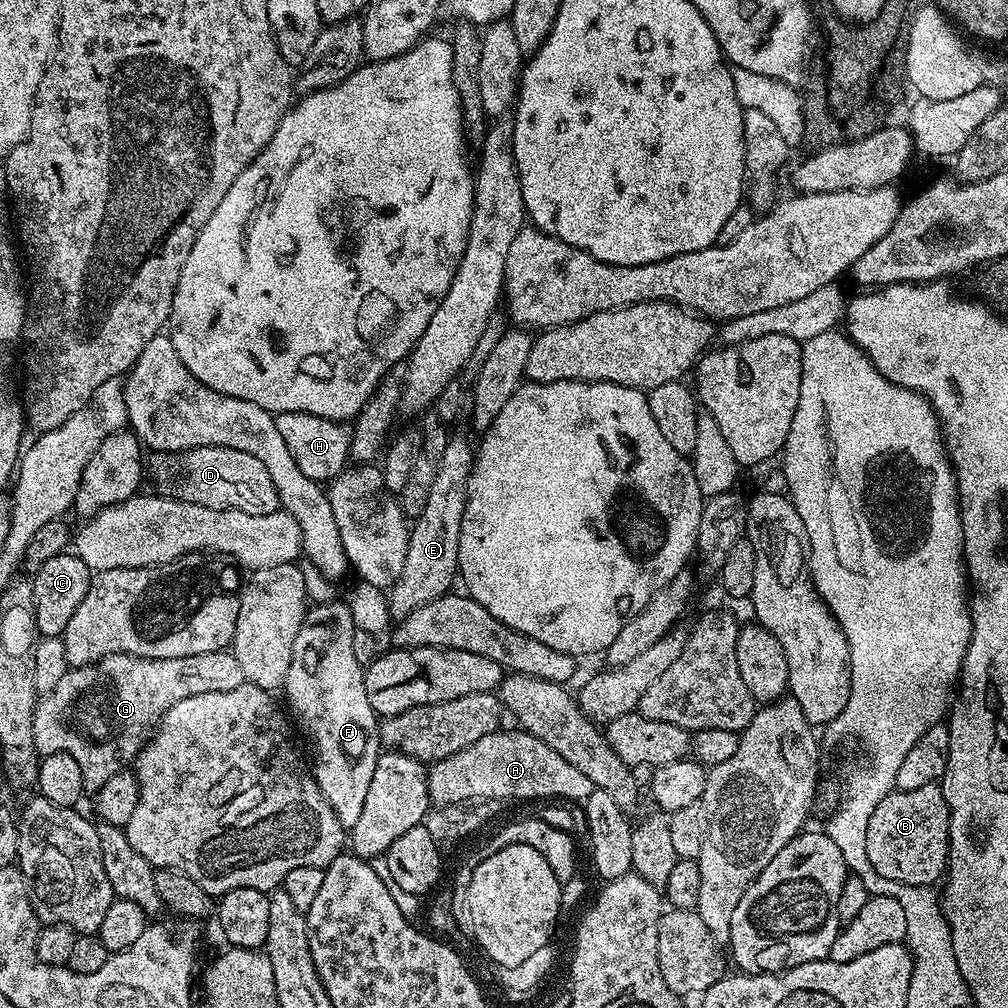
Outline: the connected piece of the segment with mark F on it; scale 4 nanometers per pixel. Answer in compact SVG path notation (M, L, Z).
M331 602L327 604L317 604L309 607L304 614L304 621L298 630L298 638L294 638L294 654L290 658L290 670L286 674L282 685L282 692L288 695L288 704L296 711L296 716L300 719L300 724L306 731L312 735L312 744L316 747L316 768L314 764L314 775L318 786L322 790L322 794L330 806L334 810L340 823L344 825L345 829L351 830L354 822L358 822L358 814L362 814L362 806L366 802L366 790L370 786L370 778L374 774L374 766L376 765L376 757L382 751L380 743L380 733L378 731L378 717L376 712L370 706L370 698L366 698L366 686L364 685L364 669L365 665L358 662L358 658L354 658L354 653L351 645L351 640L354 639L354 630L356 626L351 620L351 610L347 603Z

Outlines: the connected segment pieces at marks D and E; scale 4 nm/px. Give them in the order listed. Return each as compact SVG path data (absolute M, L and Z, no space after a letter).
M198 446L181 452L152 452L146 472L157 493L198 506L238 509L254 515L277 511L279 500L264 462L246 451L226 446Z
M455 430L449 435L446 450L438 462L438 474L430 485L430 495L422 514L415 517L408 534L408 549L405 565L395 584L387 593L389 614L393 621L399 621L412 610L444 596L453 587L452 579L458 576L458 542L462 530L462 514L468 497L468 479L476 461L476 448L468 441L464 430Z

